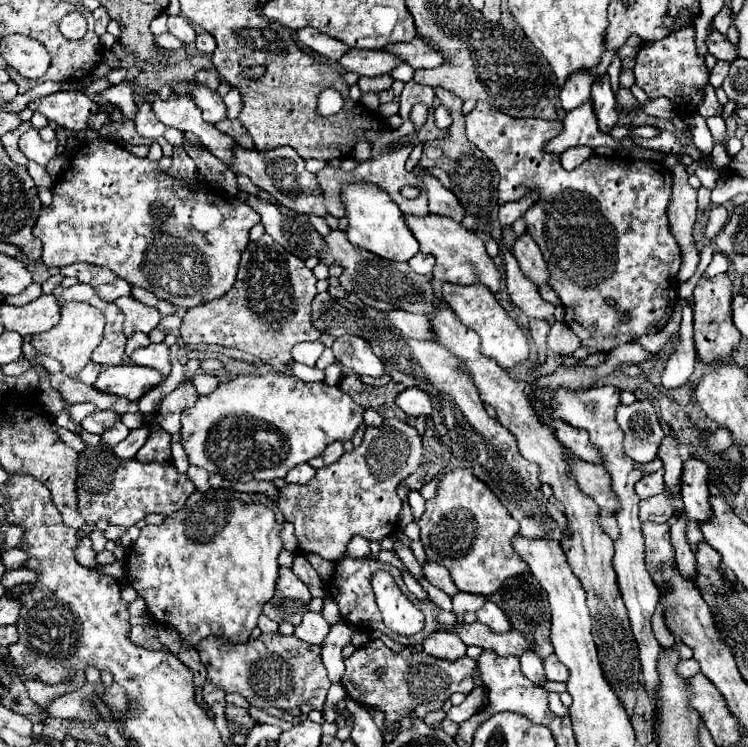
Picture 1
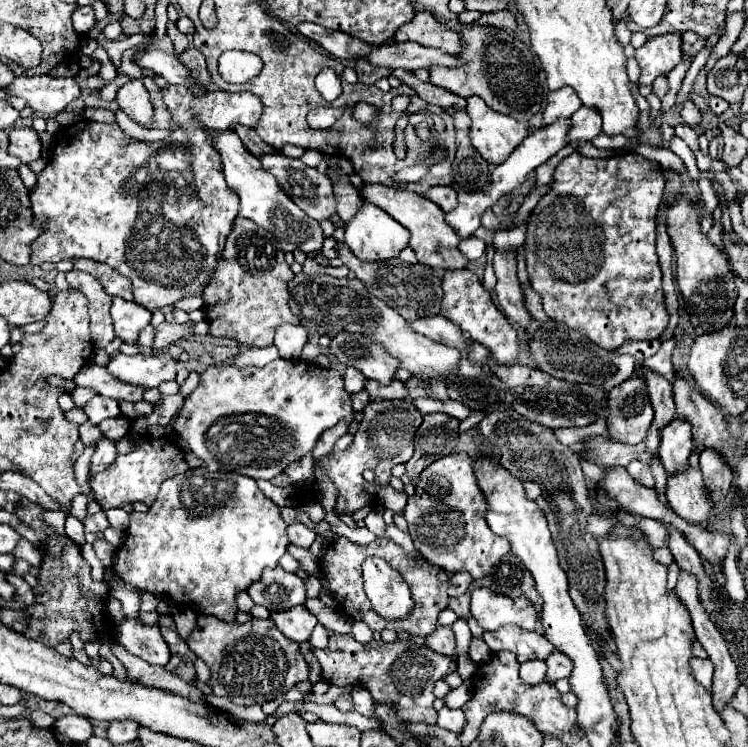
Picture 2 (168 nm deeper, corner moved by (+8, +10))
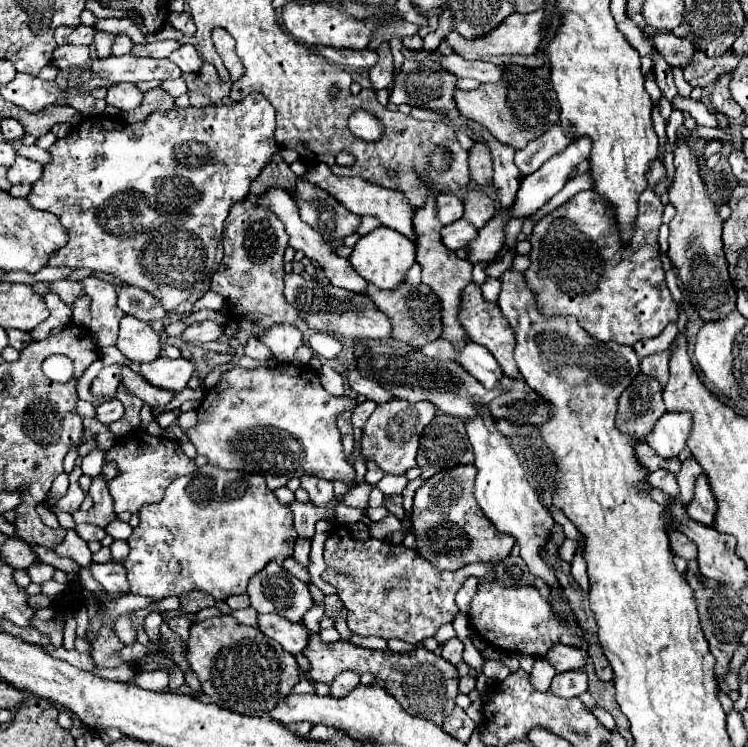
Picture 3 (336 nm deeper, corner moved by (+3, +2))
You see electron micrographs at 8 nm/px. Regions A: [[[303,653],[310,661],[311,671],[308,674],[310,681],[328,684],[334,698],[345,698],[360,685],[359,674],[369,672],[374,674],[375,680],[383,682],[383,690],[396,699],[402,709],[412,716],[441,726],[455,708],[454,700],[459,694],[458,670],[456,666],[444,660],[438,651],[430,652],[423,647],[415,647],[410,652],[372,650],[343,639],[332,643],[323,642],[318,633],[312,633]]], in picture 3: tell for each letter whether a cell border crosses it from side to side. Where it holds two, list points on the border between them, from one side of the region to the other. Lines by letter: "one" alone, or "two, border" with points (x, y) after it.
A: two, border (358, 675), (350, 670), (343, 671), (329, 686)

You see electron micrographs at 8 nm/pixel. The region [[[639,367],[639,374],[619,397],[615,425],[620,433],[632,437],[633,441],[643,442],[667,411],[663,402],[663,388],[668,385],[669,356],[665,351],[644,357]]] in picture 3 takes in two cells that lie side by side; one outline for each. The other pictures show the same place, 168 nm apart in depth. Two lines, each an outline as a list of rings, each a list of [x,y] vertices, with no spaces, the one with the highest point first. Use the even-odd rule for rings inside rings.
[[[666,351],[642,358],[639,367],[643,374],[655,378],[662,389],[668,385],[669,356]]]
[[[639,371],[619,397],[615,425],[633,441],[643,442],[666,411],[662,386]]]

